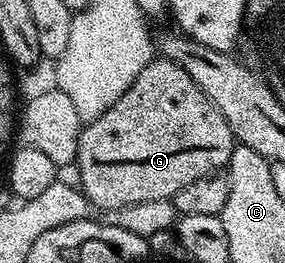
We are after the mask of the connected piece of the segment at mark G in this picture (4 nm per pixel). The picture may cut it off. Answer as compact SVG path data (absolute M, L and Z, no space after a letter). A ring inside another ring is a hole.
M154 58L110 110L81 127L74 168L80 171L78 187L93 209L119 210L136 203L171 201L178 190L186 190L186 186L198 182L203 176L219 173L227 165L233 147L234 137L226 118L222 118L198 82L194 82L182 66Z

